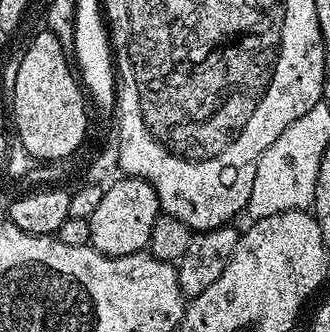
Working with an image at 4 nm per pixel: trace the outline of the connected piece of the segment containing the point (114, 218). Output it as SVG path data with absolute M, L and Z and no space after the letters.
M123 176L111 180L103 188L103 197L89 213L91 221L91 247L103 256L128 256L142 252L151 243L153 226L159 221L161 209L157 190L148 180L136 176Z

